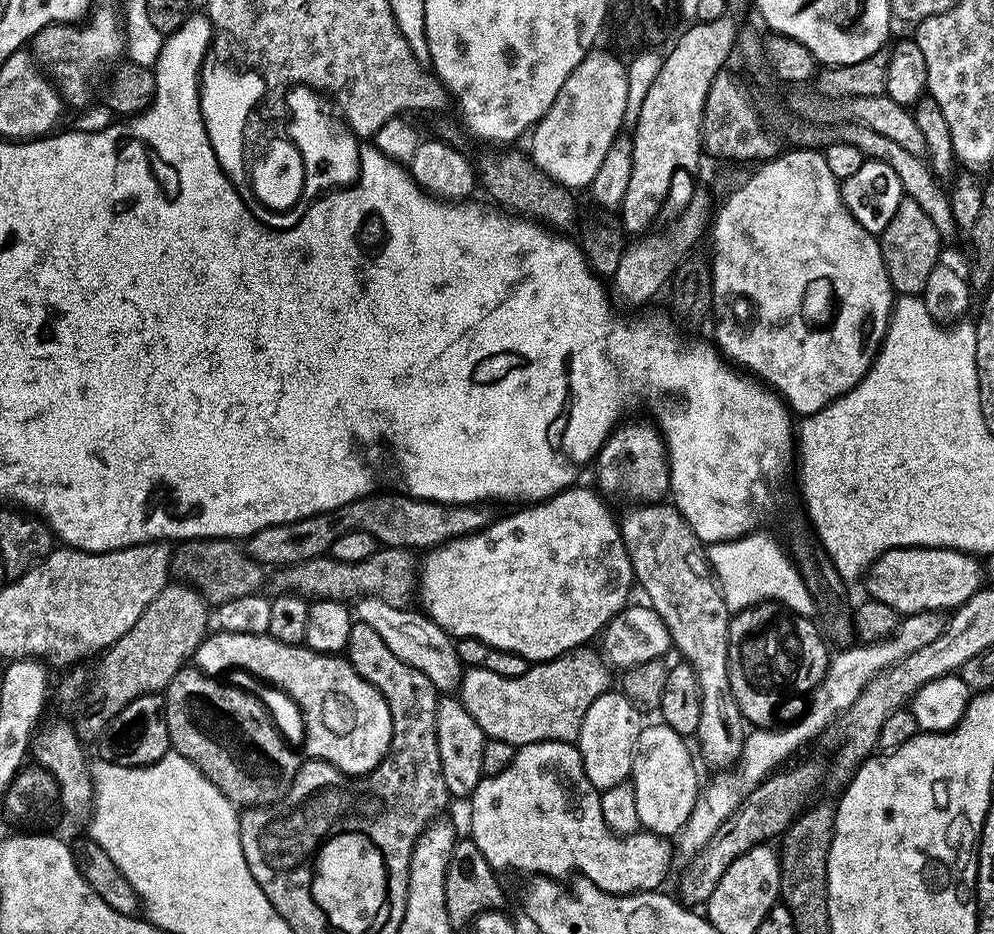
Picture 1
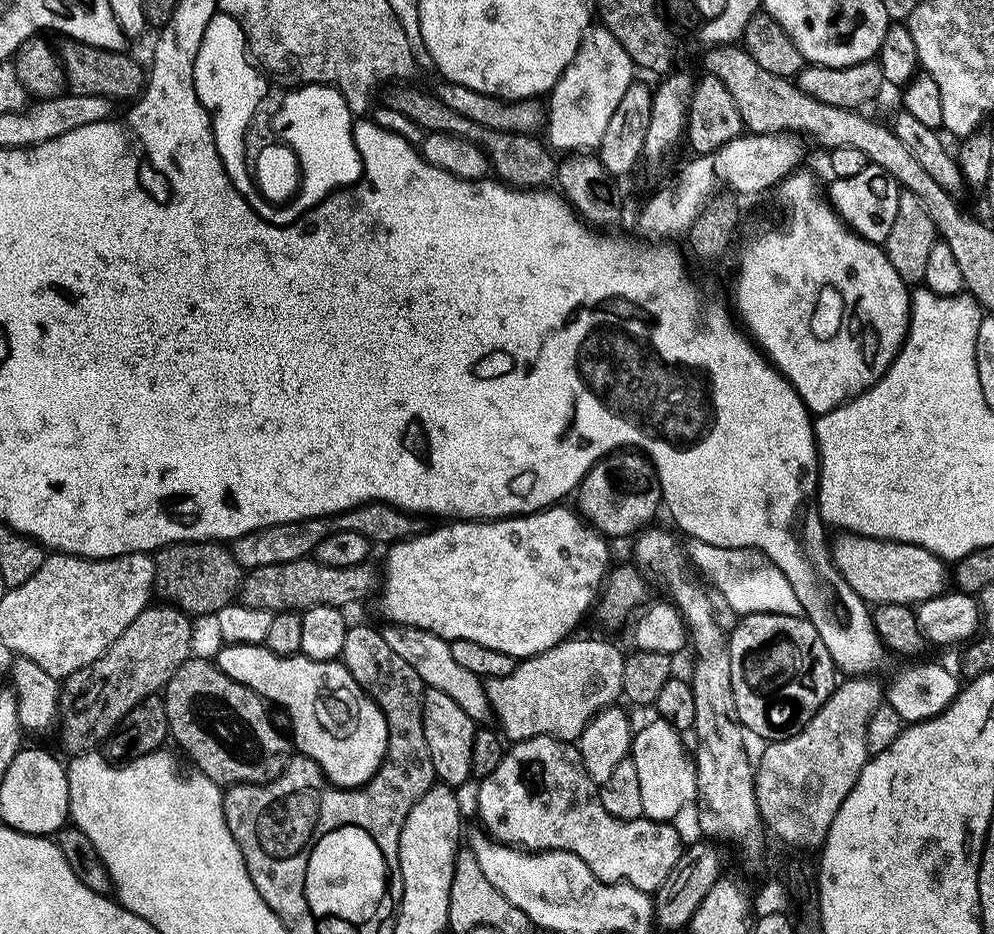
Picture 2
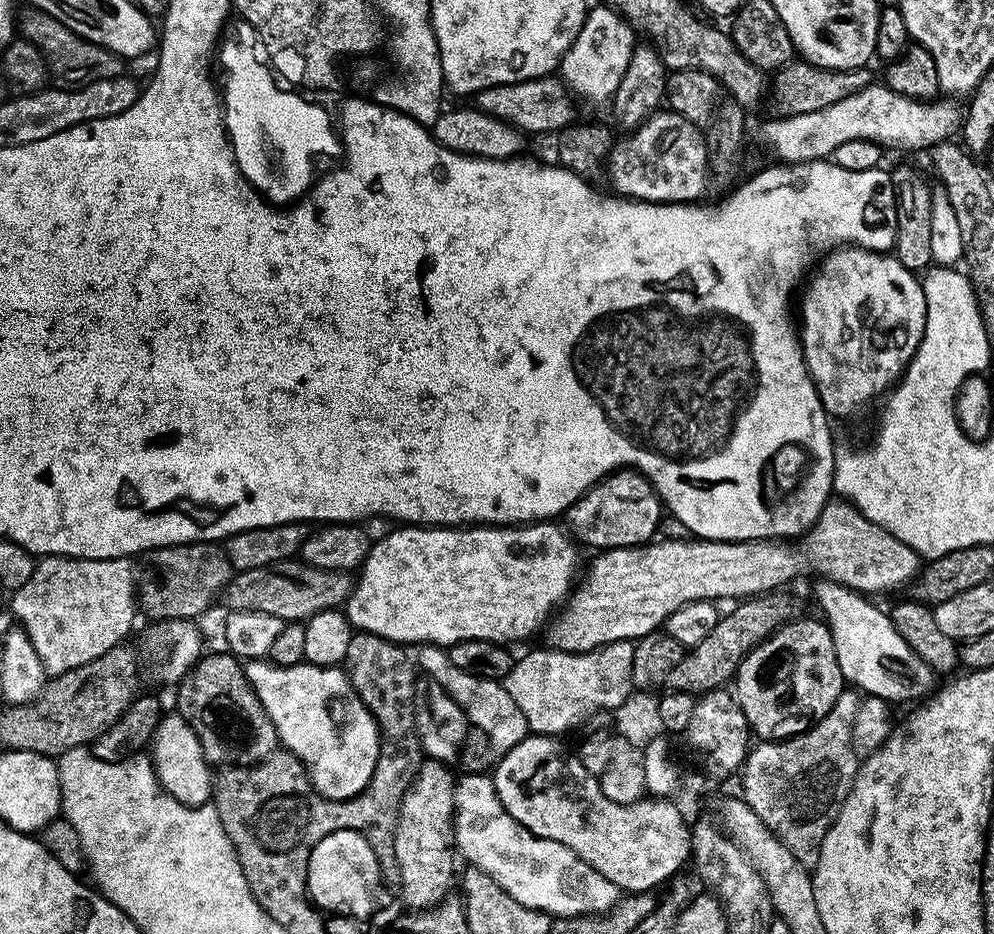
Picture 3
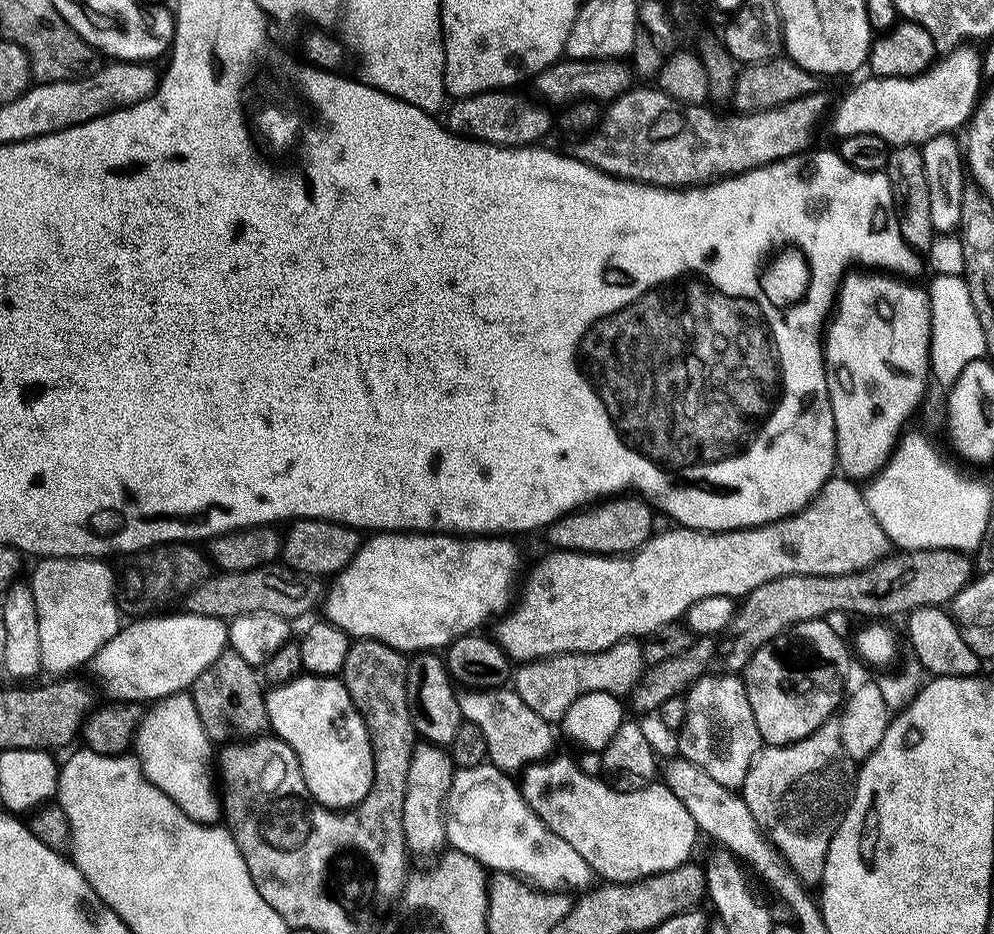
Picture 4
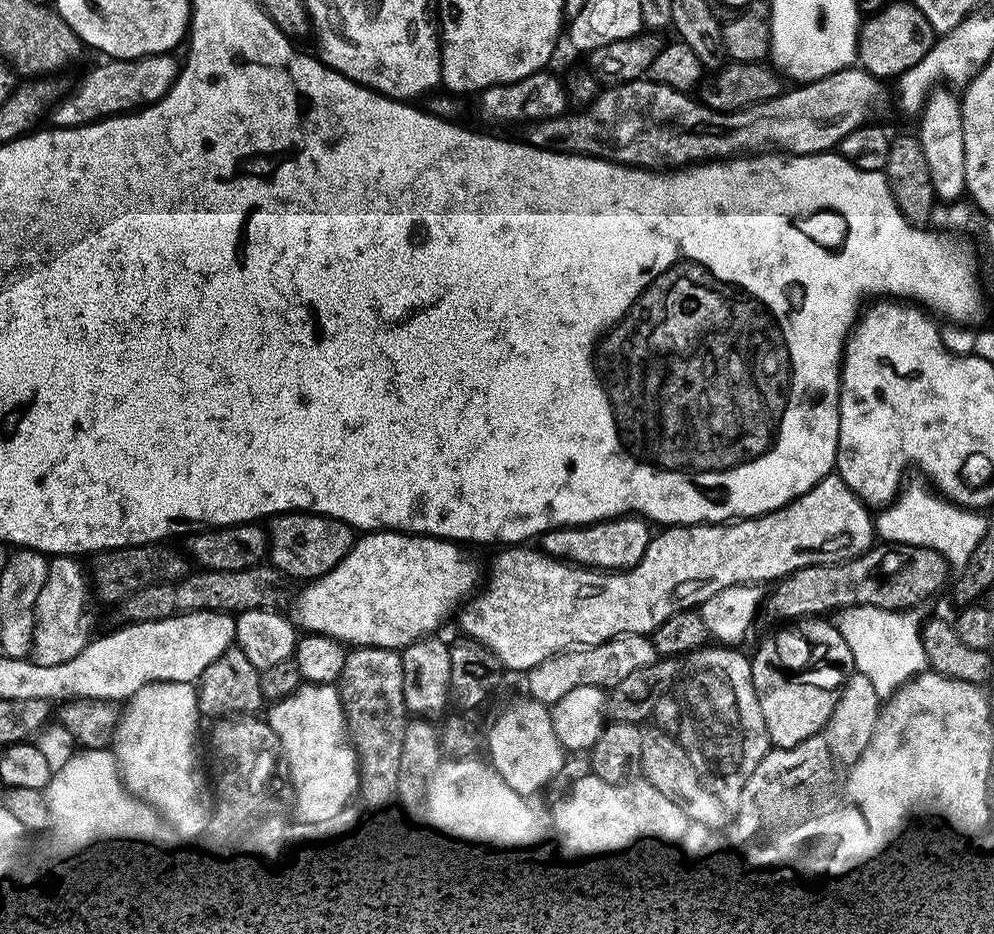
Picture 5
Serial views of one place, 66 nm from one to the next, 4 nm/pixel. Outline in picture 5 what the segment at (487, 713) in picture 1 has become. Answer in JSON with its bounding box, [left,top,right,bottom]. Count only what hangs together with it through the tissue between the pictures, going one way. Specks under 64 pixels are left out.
[526,636,658,706]

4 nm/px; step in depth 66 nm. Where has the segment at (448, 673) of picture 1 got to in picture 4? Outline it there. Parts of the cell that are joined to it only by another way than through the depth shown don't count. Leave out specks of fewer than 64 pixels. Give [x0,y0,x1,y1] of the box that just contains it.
[459,690,557,774]

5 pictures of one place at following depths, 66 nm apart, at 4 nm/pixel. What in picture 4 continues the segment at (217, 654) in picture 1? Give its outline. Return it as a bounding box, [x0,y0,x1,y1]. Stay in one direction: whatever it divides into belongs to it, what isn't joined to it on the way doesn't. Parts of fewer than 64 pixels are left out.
[267,674,376,810]

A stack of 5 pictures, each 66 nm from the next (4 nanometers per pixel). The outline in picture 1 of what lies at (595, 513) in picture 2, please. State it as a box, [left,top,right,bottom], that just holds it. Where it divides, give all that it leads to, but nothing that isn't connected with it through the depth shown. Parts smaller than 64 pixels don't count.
[596,422,672,505]

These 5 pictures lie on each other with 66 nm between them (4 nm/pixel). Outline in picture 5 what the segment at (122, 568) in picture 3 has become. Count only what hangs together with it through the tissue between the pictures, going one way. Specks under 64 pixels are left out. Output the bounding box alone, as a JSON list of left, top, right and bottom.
[34,556,93,666]

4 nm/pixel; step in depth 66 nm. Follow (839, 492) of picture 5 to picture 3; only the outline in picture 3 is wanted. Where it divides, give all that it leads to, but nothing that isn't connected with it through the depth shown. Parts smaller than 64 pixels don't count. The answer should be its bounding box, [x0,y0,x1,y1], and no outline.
[547,502,922,652]

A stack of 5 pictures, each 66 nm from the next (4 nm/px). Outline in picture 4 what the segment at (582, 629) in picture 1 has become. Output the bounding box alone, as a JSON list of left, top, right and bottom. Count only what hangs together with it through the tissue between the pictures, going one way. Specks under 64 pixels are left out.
[322,534,520,654]

